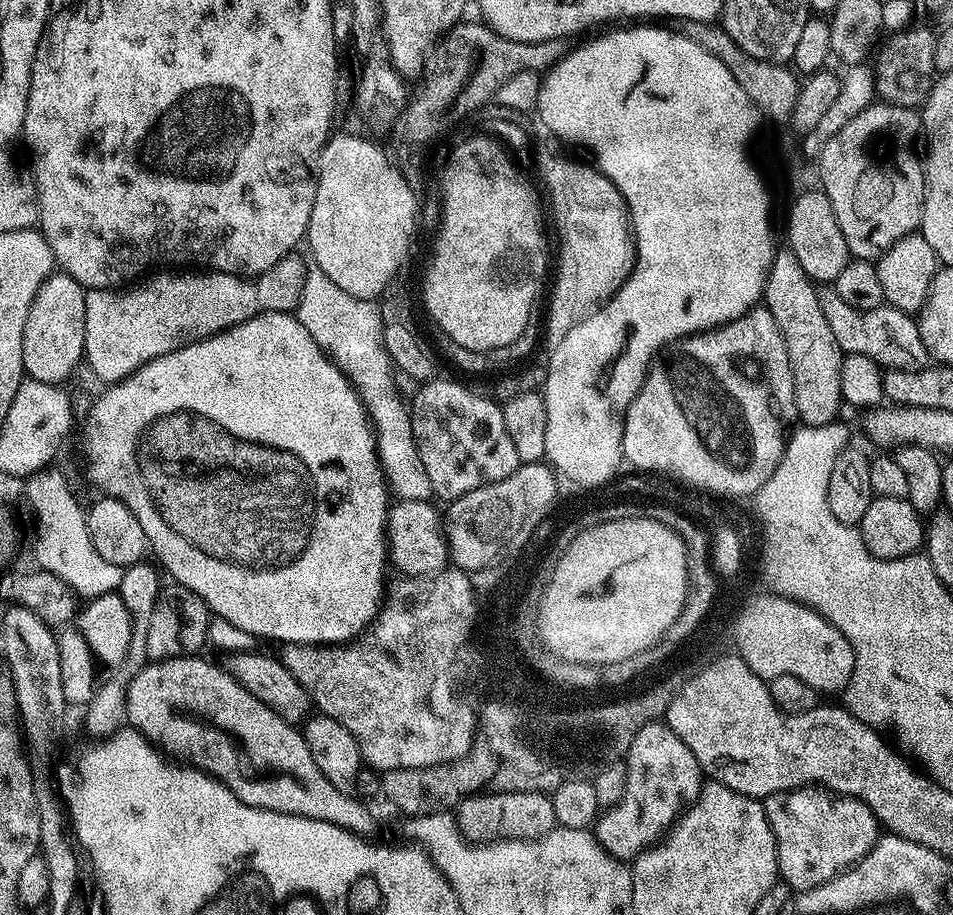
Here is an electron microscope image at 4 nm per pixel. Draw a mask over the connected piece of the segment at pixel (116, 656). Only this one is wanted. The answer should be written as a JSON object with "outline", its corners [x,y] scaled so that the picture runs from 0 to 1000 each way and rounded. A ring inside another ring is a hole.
{"outline":[[[113,645],[108,649],[102,649],[91,657],[88,666],[86,663],[79,670],[78,685],[84,694],[86,703],[92,707],[92,713],[85,717],[79,717],[71,713],[71,704],[67,697],[61,698],[61,717],[64,719],[64,743],[65,754],[72,770],[91,770],[92,766],[99,763],[103,751],[101,743],[101,721],[109,730],[121,732],[126,729],[126,725],[132,719],[132,710],[137,693],[137,682],[132,662],[129,656],[121,646]]]}

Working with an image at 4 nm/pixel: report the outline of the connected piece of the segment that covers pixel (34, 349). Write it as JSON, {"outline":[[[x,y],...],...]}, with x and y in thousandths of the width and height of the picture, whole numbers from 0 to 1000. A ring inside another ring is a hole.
{"outline":[[[59,295],[40,313],[23,369],[23,396],[28,414],[66,421],[67,414],[88,393],[90,316],[78,304]]]}

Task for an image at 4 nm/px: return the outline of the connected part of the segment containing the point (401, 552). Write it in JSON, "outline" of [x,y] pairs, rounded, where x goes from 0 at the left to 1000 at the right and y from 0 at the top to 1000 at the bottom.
{"outline":[[[420,546],[407,557],[405,608],[421,631],[454,630],[471,620],[470,595],[466,591],[464,564],[456,550],[447,546]]]}

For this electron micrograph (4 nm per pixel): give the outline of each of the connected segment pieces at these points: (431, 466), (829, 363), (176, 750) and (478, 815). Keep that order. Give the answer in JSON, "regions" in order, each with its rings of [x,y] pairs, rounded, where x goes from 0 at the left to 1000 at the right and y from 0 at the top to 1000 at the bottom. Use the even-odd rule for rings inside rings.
{"regions":[[[[461,413],[442,419],[438,424],[441,425],[438,426],[437,434],[430,437],[432,478],[439,487],[439,501],[443,501],[443,509],[447,509],[447,519],[451,521],[454,543],[463,542],[466,549],[480,546],[482,542],[493,540],[493,536],[502,536],[539,518],[539,514],[546,510],[544,492],[539,492],[535,474],[531,474],[528,445],[519,436],[511,432],[503,433],[474,415]]],[[[829,273],[815,274],[806,296],[800,325],[801,336],[812,343],[816,361],[825,374],[829,404],[833,413],[833,435],[838,462],[844,466],[867,466],[878,458],[884,447],[884,396],[888,386],[879,378],[871,355],[858,331],[857,311],[842,295]]],[[[190,715],[178,717],[175,721],[152,725],[146,737],[134,744],[133,790],[173,827],[217,844],[262,881],[277,883],[280,887],[346,898],[376,914],[389,915],[389,909],[395,905],[393,890],[386,884],[387,880],[383,875],[369,866],[355,863],[355,859],[350,859],[350,855],[346,855],[338,842],[334,842],[334,833],[329,833],[325,815],[321,815],[318,799],[303,787],[288,780],[279,767],[271,767],[271,763],[267,763],[262,754],[239,738],[234,729],[226,730],[212,718],[210,715]]],[[[517,866],[490,870],[476,884],[478,906],[492,922],[501,925],[522,918],[568,918],[586,904],[578,869],[570,866]]]]}

